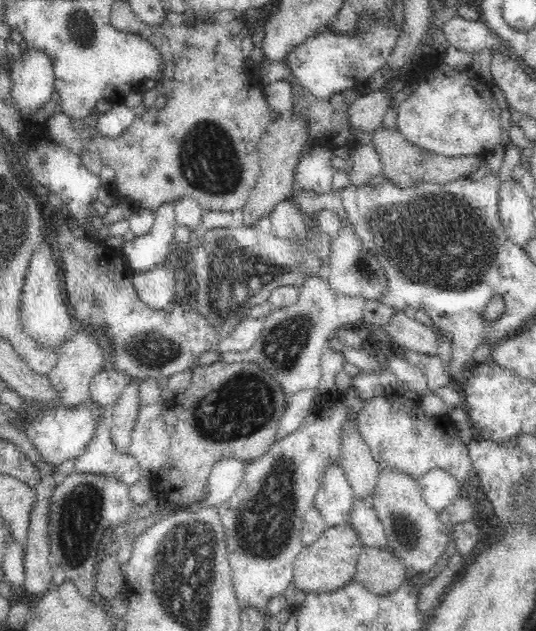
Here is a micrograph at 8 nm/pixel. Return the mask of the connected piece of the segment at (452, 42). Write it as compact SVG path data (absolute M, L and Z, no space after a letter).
M456 16L444 24L443 32L449 46L459 48L470 55L483 48L489 48L493 52L507 51L502 40L498 40L498 36L494 36L482 20L472 21Z

